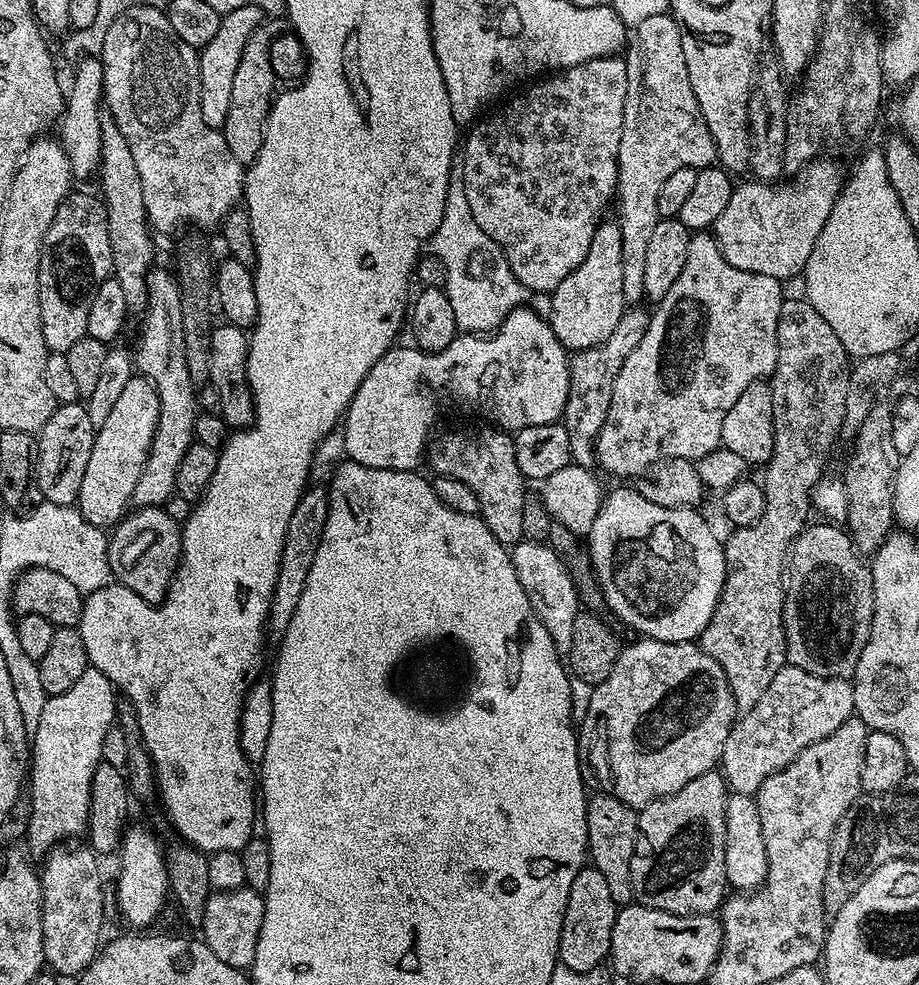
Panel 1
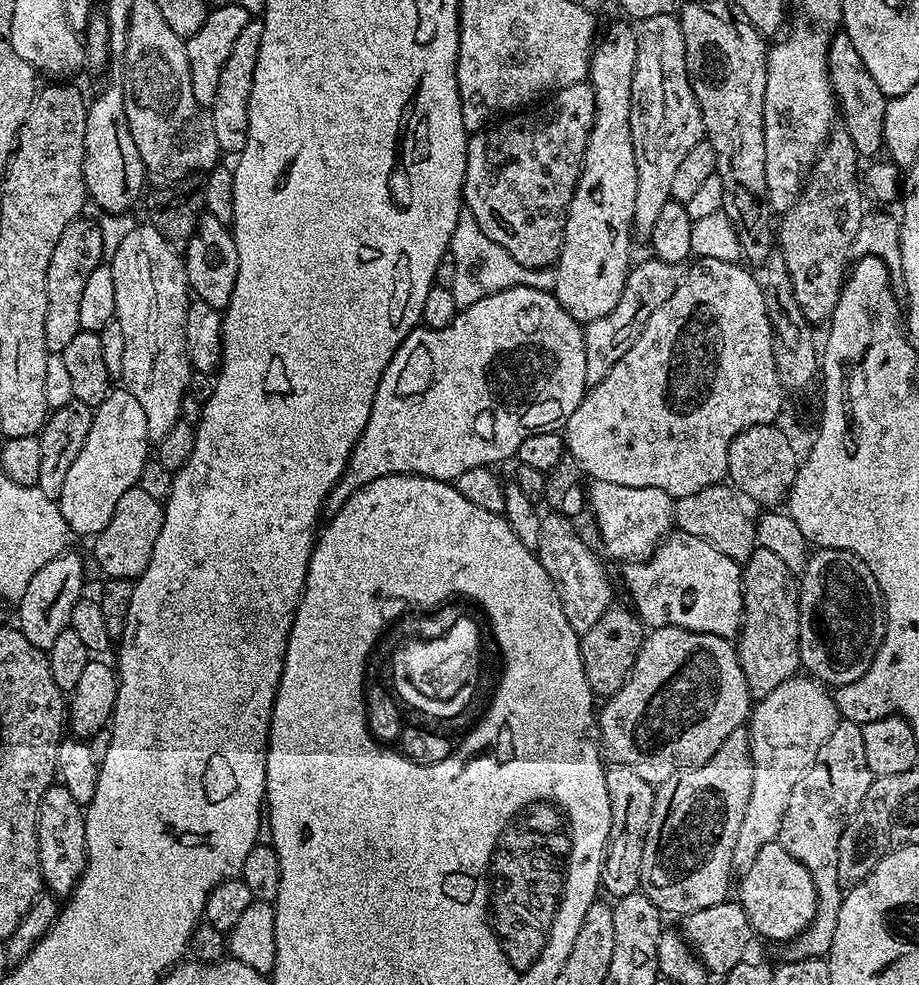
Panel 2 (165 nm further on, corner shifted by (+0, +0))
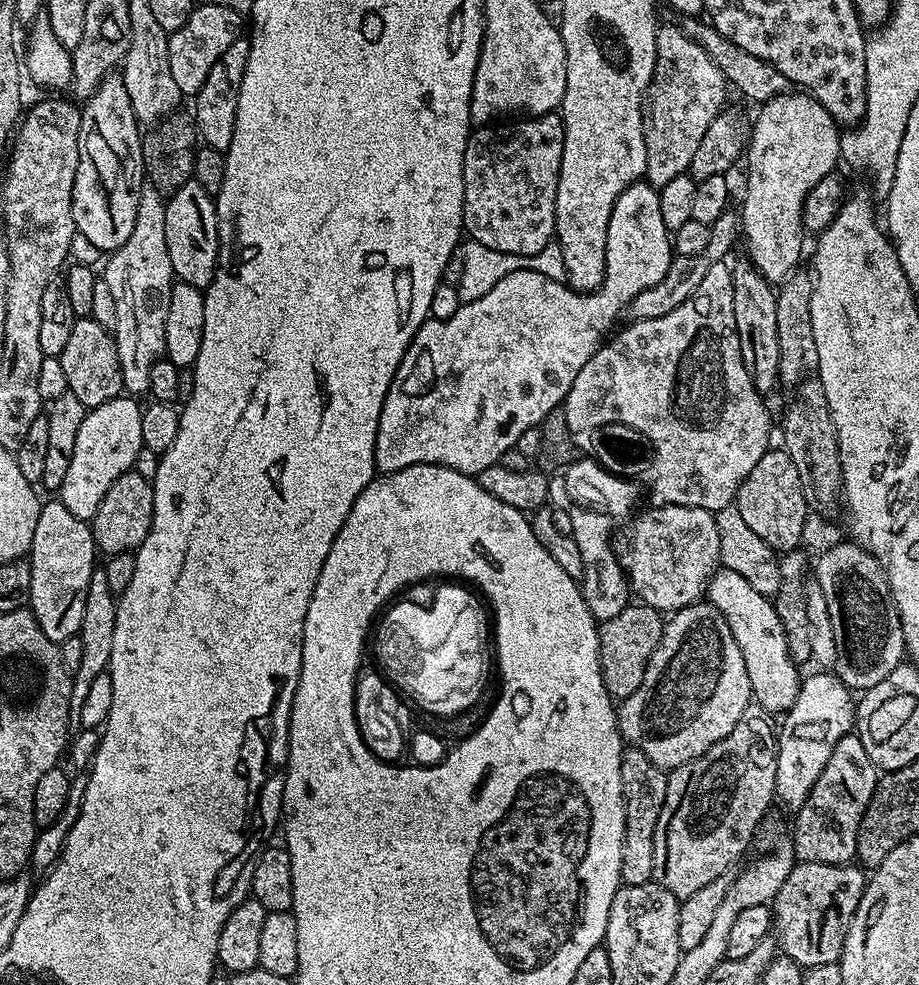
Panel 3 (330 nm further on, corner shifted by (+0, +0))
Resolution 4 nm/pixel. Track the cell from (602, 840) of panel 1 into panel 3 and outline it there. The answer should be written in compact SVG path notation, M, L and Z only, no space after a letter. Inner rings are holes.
M628 746L620 759L620 773L624 795L624 845L620 879L630 886L642 886L654 877L654 830L658 830L658 818L666 802L668 772L650 762L642 750Z

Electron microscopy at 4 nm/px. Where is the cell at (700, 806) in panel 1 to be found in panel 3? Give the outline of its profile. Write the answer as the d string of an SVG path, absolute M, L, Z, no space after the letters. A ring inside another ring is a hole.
M751 703L738 718L738 726L706 754L668 772L668 789L658 830L654 830L654 880L670 894L683 898L702 890L702 886L725 875L728 867L752 844L756 827L764 820L776 794L776 754L778 732L772 728L773 717L758 703Z

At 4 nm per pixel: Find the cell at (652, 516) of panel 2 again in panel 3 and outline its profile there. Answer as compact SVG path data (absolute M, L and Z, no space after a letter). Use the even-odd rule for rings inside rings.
M662 504L648 506L641 516L633 515L624 529L614 536L616 557L624 567L624 575L628 578L631 591L636 592L643 603L657 608L661 614L671 614L687 604L695 604L705 595L708 581L712 573L717 571L721 563L720 543L718 542L718 526L713 513L694 506L674 506Z

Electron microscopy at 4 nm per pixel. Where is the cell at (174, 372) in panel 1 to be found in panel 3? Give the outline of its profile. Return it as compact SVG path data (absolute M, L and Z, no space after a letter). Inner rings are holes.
M151 186L141 188L138 198L138 218L134 218L134 231L130 233L130 238L126 238L126 242L122 242L118 251L107 257L108 269L102 272L102 279L106 282L106 286L110 286L110 294L114 294L114 307L118 309L114 335L118 346L118 362L122 366L124 392L128 394L148 392L150 370L164 356L166 310L170 310L170 294L174 283L170 253L166 251L165 203L165 197L157 188Z

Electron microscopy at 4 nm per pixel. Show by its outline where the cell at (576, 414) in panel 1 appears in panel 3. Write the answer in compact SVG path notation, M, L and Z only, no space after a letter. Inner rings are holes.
M732 210L724 211L721 217L711 224L711 229L712 237L710 242L706 242L706 250L693 256L673 255L670 270L666 270L662 282L650 286L650 290L642 290L642 294L638 294L632 299L626 312L627 315L632 315L633 321L662 318L666 314L670 314L670 310L678 310L678 306L682 306L682 302L686 302L686 298L690 298L690 294L694 294L694 290L698 290L698 285L702 283L702 278L706 278L710 266L721 263L725 259L724 255L735 244L738 244L738 233L741 231L739 215Z

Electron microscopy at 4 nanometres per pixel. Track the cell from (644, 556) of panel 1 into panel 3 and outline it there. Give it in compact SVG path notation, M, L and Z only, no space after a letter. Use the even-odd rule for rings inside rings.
M725 567L712 573L706 589L706 600L726 618L730 634L734 634L734 642L738 642L738 650L742 650L753 701L770 714L787 713L798 698L802 672L788 649L775 603L769 597L758 594L758 590L754 590L754 586L750 586L742 574L734 574L734 570Z

